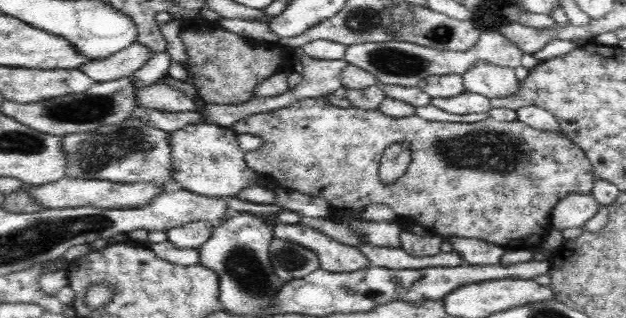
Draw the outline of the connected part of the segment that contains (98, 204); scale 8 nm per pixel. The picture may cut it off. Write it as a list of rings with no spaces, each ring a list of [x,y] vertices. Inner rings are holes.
[[[63,176],[57,181],[45,185],[31,186],[30,195],[42,209],[65,209],[69,207],[91,206],[101,209],[135,209],[149,203],[151,199],[163,193],[164,187],[150,182],[127,183],[101,179],[71,179]]]

